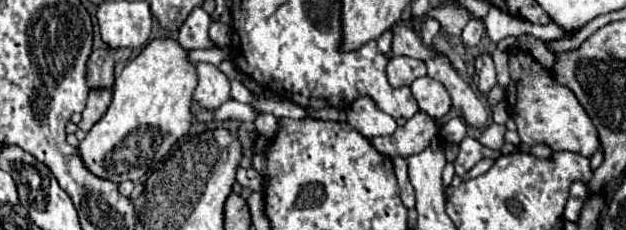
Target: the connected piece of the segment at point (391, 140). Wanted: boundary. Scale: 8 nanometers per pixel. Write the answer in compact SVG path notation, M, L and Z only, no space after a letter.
M418 111L412 119L406 121L406 125L398 127L394 135L375 137L371 142L377 151L382 147L382 153L390 158L410 157L414 153L424 151L428 143L436 137L436 133L438 133L436 119L432 119L424 111Z

